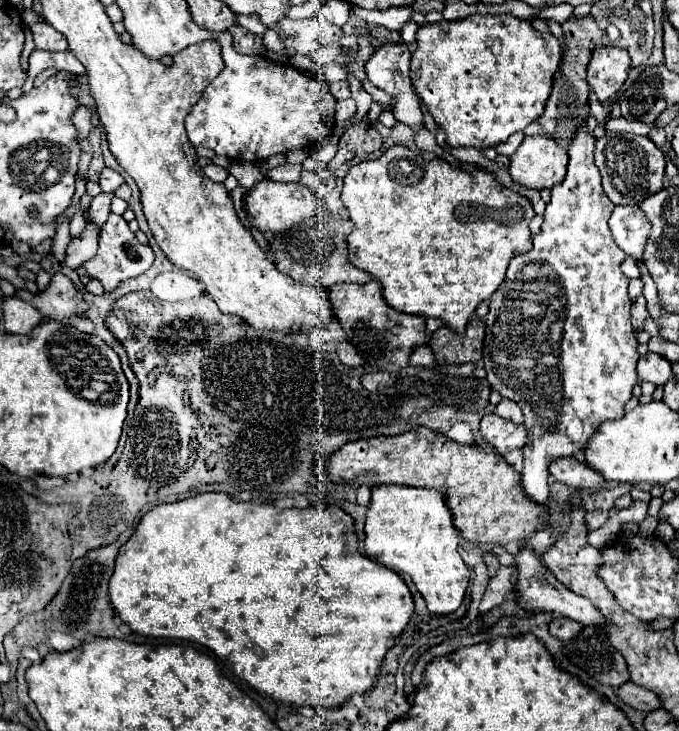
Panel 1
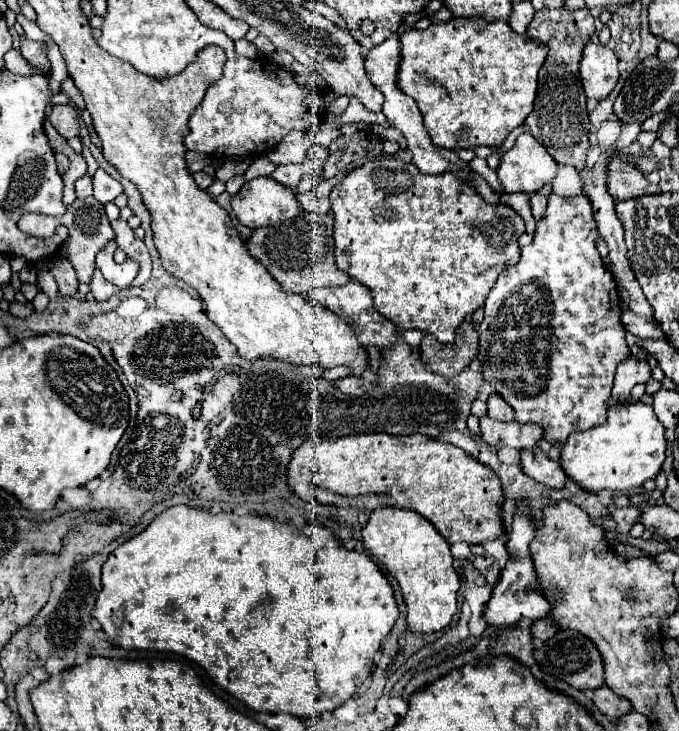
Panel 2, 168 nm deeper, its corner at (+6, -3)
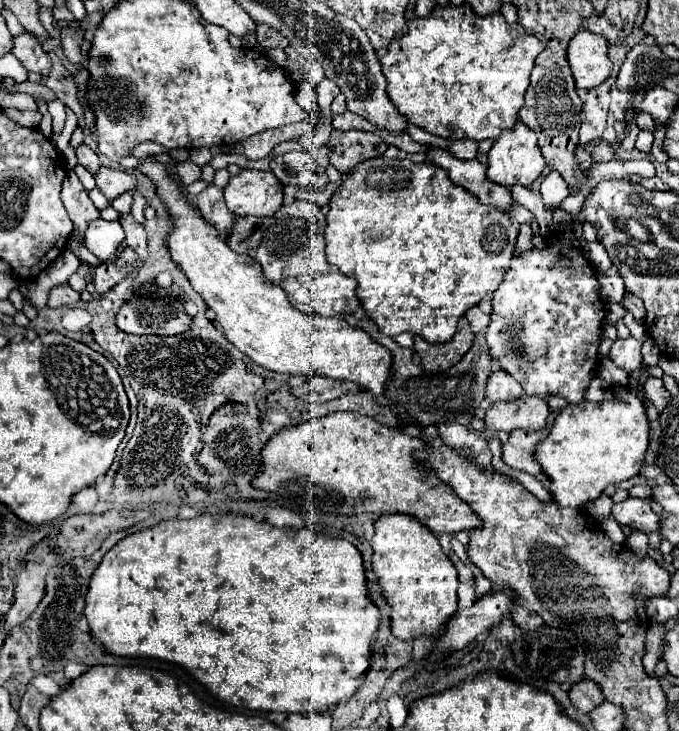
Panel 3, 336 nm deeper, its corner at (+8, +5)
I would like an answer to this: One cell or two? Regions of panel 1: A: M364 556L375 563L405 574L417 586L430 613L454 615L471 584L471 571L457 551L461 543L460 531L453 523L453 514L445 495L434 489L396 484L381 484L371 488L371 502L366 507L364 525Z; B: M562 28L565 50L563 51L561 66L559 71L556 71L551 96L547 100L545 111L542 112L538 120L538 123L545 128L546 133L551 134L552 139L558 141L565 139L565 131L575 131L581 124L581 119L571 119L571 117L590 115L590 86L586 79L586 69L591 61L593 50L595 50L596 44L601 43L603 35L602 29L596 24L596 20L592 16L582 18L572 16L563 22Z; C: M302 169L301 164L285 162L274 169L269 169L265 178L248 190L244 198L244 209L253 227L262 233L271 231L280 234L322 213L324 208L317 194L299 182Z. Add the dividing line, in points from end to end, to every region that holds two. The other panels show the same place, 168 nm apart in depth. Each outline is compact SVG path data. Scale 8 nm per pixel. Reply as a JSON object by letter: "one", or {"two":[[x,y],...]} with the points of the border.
{"A":"one","B":"one","C":{"two":[[265,178],[268,177],[277,181],[298,182]]}}

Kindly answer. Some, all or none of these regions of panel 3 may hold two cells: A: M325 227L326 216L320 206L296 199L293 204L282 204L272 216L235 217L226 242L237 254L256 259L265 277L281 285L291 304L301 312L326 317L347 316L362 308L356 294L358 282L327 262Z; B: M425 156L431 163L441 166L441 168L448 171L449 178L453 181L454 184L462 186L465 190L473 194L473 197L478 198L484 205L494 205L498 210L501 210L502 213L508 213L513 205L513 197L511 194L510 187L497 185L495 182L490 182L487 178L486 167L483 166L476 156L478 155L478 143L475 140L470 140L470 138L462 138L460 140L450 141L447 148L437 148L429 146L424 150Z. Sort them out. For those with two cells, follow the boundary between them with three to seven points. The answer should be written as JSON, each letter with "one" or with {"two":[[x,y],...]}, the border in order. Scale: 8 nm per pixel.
{"A":{"two":[[332,268],[322,273],[317,272],[287,277],[281,284]]},"B":{"two":[[446,149],[459,158],[475,158]]}}

